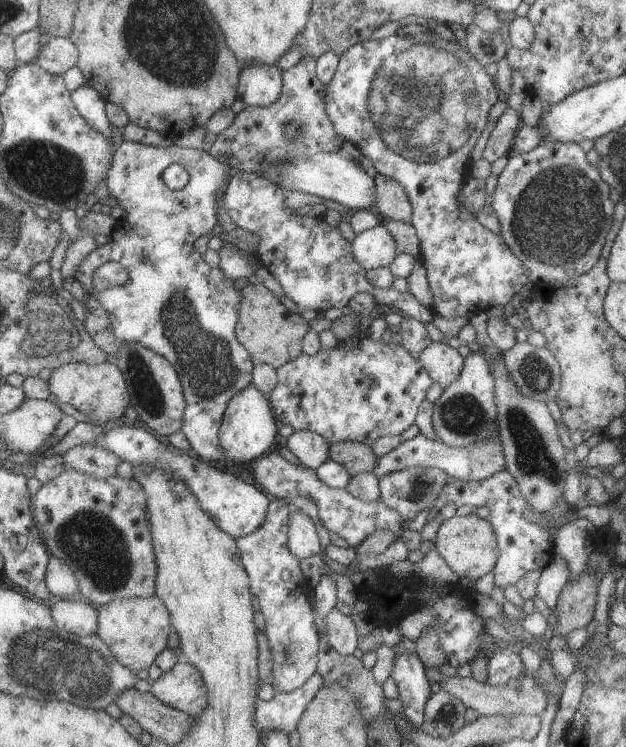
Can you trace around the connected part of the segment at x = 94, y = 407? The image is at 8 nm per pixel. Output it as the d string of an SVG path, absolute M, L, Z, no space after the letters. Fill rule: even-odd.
M105 362L95 366L85 363L62 364L51 371L46 383L51 396L86 414L86 421L90 424L103 425L107 420L130 414L130 396L124 378L112 363Z

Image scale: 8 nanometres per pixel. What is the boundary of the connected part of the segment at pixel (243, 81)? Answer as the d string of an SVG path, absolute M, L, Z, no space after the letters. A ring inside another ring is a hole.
M249 65L241 68L236 86L237 96L246 106L271 104L282 87L281 71L273 65Z

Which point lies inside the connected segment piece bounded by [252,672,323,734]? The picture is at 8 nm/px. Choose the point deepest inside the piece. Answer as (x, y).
(282, 712)

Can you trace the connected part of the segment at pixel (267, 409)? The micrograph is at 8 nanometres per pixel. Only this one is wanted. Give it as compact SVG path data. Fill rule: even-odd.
M249 383L227 401L218 432L220 451L224 457L243 466L274 448L279 442L279 427L267 396Z

